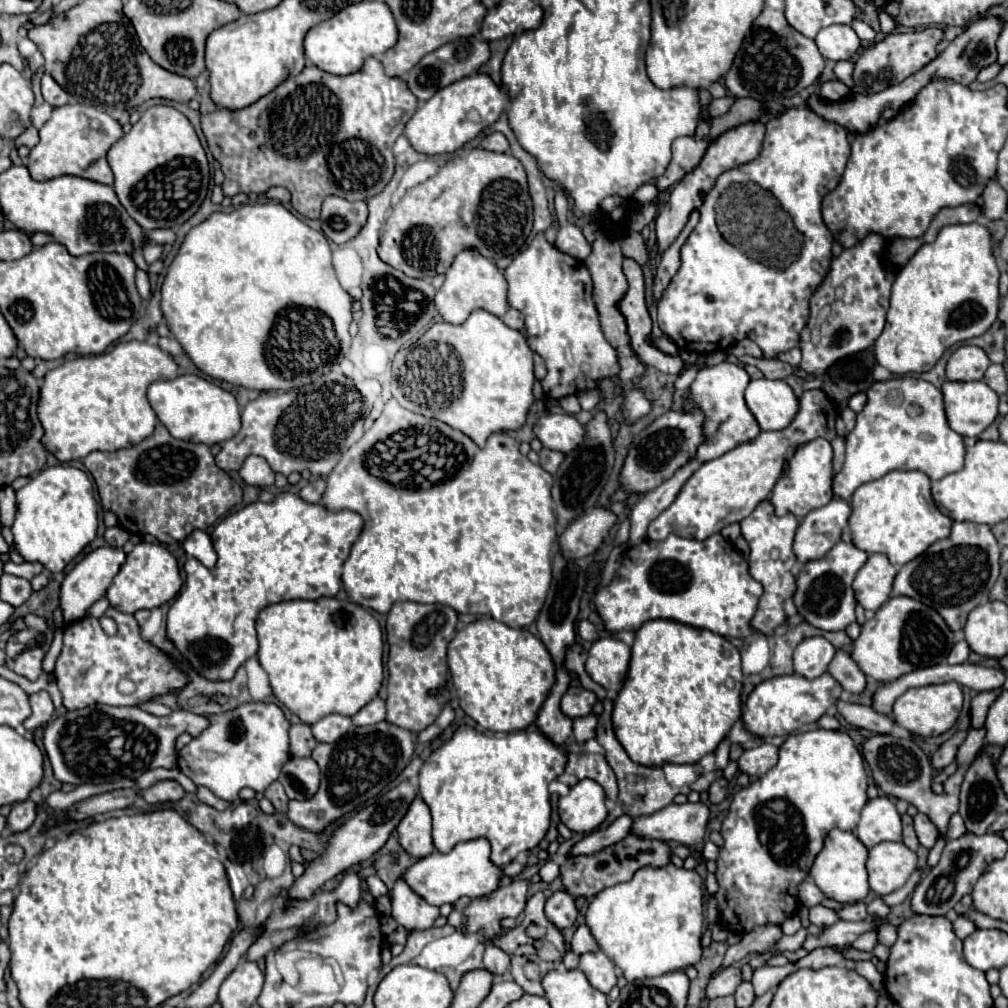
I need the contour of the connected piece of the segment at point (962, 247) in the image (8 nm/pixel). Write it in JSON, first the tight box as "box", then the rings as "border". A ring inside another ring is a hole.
{"box":[875,224,999,374],"border":[[[953,224],[945,226],[937,240],[921,246],[915,256],[897,274],[890,293],[890,306],[887,324],[875,342],[875,358],[881,366],[893,374],[921,374],[931,370],[947,348],[981,336],[997,318],[999,308],[999,270],[993,256],[991,232],[977,224]]]}

